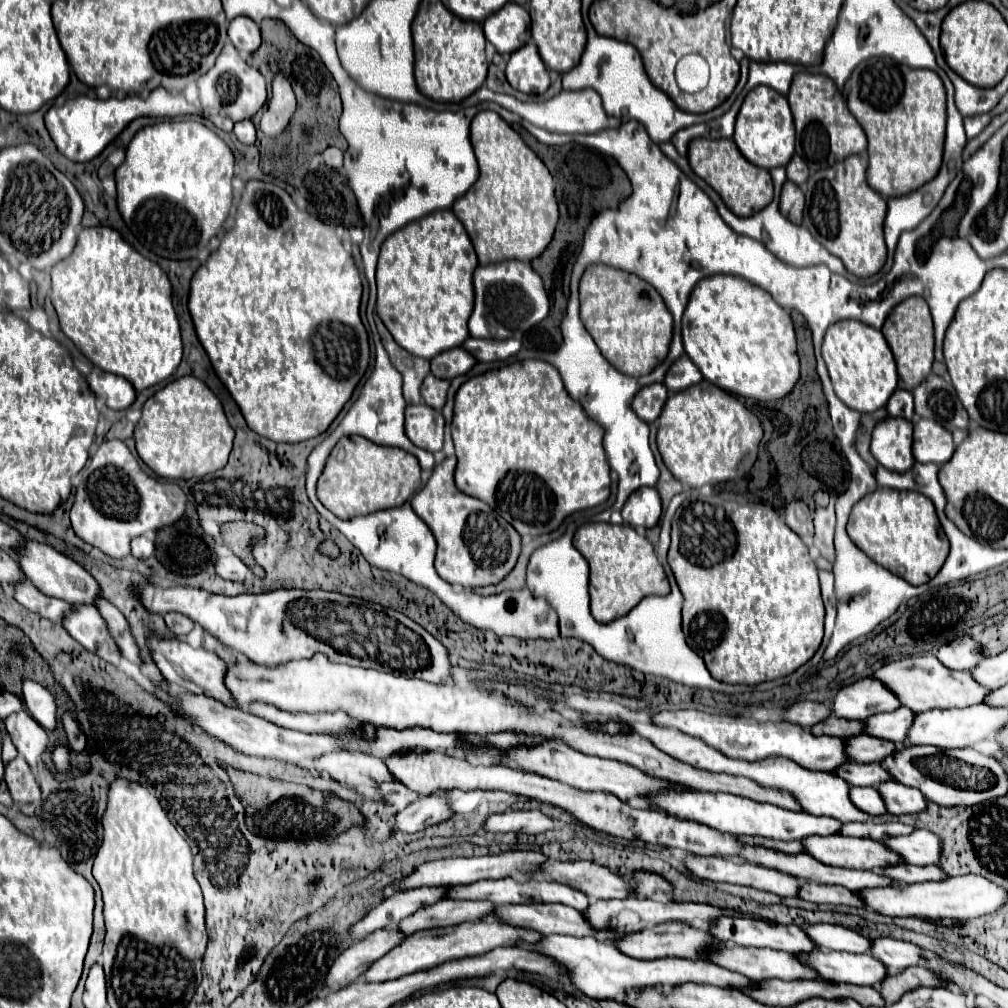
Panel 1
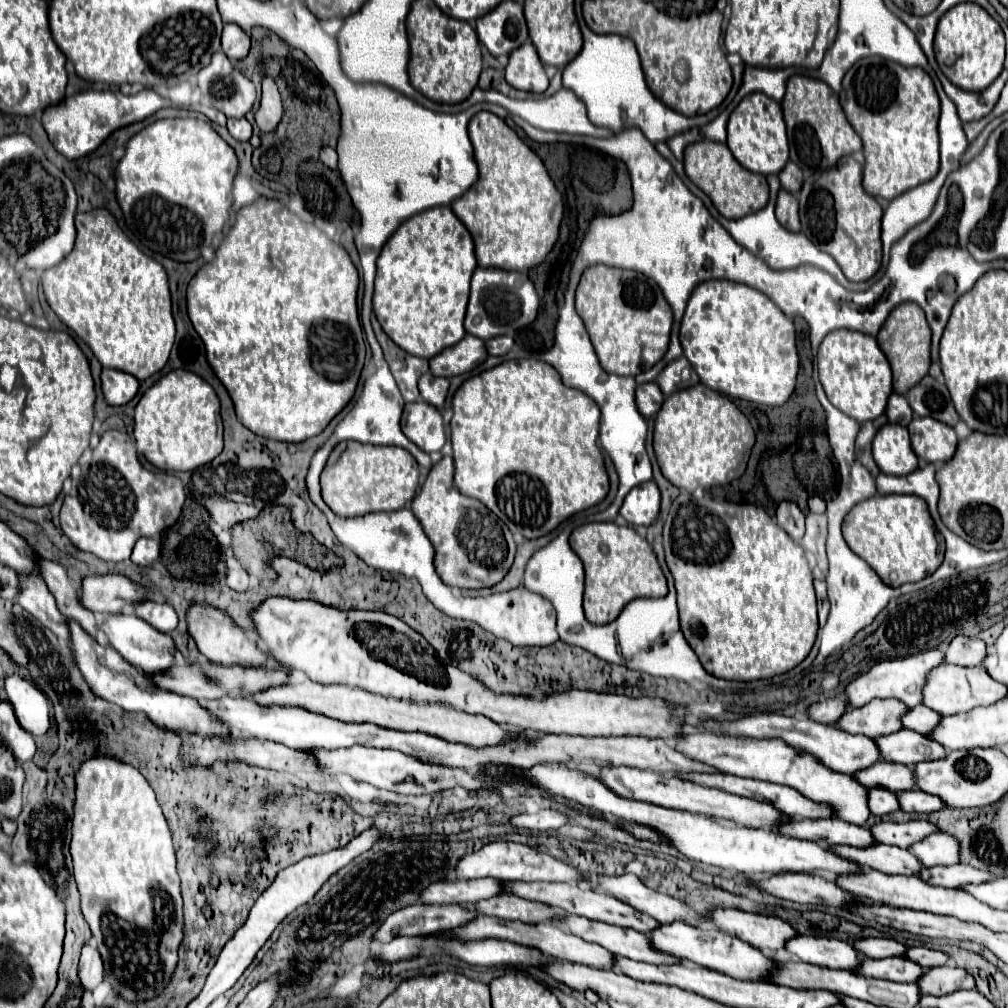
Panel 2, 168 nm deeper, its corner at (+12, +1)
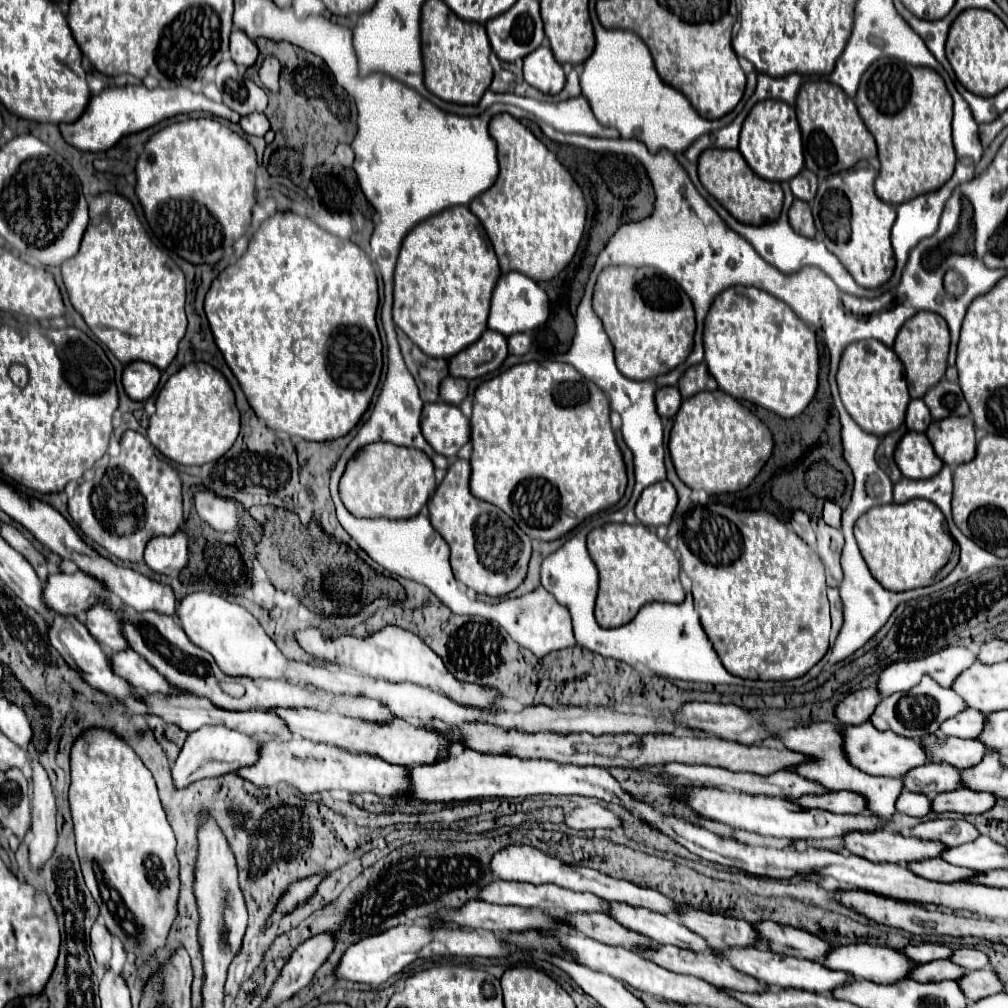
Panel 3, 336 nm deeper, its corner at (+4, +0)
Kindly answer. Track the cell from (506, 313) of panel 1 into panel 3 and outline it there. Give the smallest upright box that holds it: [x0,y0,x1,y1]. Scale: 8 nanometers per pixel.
[487,271,549,337]

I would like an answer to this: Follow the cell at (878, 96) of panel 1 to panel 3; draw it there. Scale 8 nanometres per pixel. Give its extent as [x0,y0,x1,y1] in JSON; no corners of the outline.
[855,57,953,203]

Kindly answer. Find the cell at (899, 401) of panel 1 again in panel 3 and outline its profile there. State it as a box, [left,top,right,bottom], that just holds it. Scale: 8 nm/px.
[905,399,931,433]

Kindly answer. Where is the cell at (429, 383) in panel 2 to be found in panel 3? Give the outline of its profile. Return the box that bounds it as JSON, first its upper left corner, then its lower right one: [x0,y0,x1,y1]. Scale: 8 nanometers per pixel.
[439,377,467,405]

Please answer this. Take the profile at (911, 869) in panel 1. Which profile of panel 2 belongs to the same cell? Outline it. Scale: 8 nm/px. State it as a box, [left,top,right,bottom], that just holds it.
[919,864,995,888]

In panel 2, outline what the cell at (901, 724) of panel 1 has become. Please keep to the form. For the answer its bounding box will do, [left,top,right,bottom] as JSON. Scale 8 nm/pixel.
[903,704,941,734]

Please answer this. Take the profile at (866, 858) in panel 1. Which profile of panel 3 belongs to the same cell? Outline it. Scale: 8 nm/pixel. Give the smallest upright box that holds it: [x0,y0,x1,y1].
[907,857,975,881]

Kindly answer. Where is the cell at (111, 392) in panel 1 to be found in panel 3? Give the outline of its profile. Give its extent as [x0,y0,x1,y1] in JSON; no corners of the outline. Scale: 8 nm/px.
[121,361,161,401]

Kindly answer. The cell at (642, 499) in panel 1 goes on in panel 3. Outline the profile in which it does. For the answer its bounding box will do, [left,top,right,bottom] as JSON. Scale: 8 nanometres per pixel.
[635,479,677,527]

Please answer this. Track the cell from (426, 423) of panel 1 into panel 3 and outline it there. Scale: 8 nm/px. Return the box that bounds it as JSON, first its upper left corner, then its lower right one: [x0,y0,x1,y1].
[421,401,469,459]

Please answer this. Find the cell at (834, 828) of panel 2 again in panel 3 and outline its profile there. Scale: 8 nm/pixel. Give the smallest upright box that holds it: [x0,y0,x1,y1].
[843,829,945,865]

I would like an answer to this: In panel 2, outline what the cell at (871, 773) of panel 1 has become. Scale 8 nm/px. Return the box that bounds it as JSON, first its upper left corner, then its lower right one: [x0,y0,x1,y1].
[855,762,915,794]

